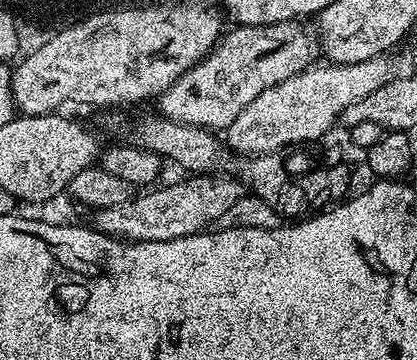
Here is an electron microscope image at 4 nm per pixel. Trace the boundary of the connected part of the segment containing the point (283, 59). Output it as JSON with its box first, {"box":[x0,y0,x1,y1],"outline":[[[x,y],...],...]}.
{"box":[157,20,320,131],"outline":[[[301,20],[281,21],[275,25],[238,25],[227,32],[214,46],[211,53],[202,61],[197,61],[172,87],[168,87],[157,98],[161,116],[172,119],[176,123],[195,125],[211,131],[225,131],[231,123],[260,95],[260,91],[268,91],[268,87],[276,87],[276,83],[284,83],[284,79],[292,79],[292,75],[302,73],[311,68],[320,57],[320,41],[310,29],[305,29]]]}

